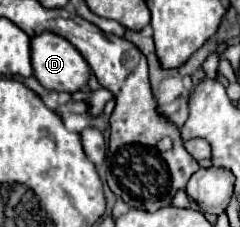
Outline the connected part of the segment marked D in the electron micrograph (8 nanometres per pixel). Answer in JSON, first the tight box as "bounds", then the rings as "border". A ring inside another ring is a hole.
{"bounds":[31,31,89,93],"border":[[[45,31],[39,33],[31,39],[31,65],[33,65],[33,75],[39,79],[39,83],[49,89],[49,91],[67,91],[67,93],[75,93],[81,87],[87,85],[89,79],[89,65],[83,59],[83,55],[63,37]]]}

